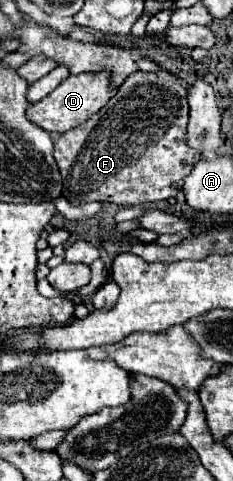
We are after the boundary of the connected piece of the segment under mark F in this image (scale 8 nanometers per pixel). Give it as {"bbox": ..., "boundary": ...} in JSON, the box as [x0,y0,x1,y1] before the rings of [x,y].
{"bbox":[53,70,195,206],"boundary":[[[137,70],[97,114],[57,138],[53,156],[63,176],[63,194],[71,204],[113,202],[117,206],[141,206],[177,196],[183,190],[183,178],[195,162],[195,150],[187,144],[187,120],[187,88],[177,82],[175,74]]]}

